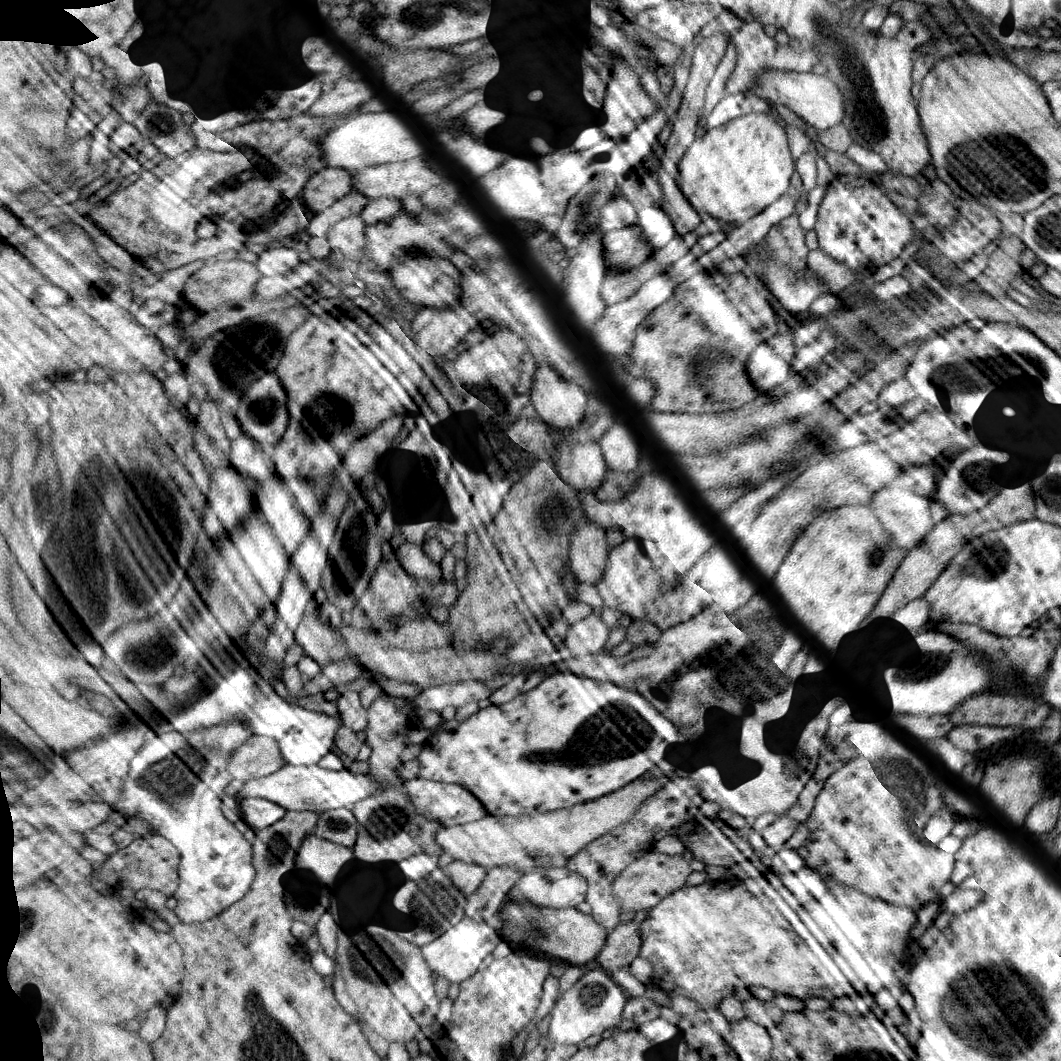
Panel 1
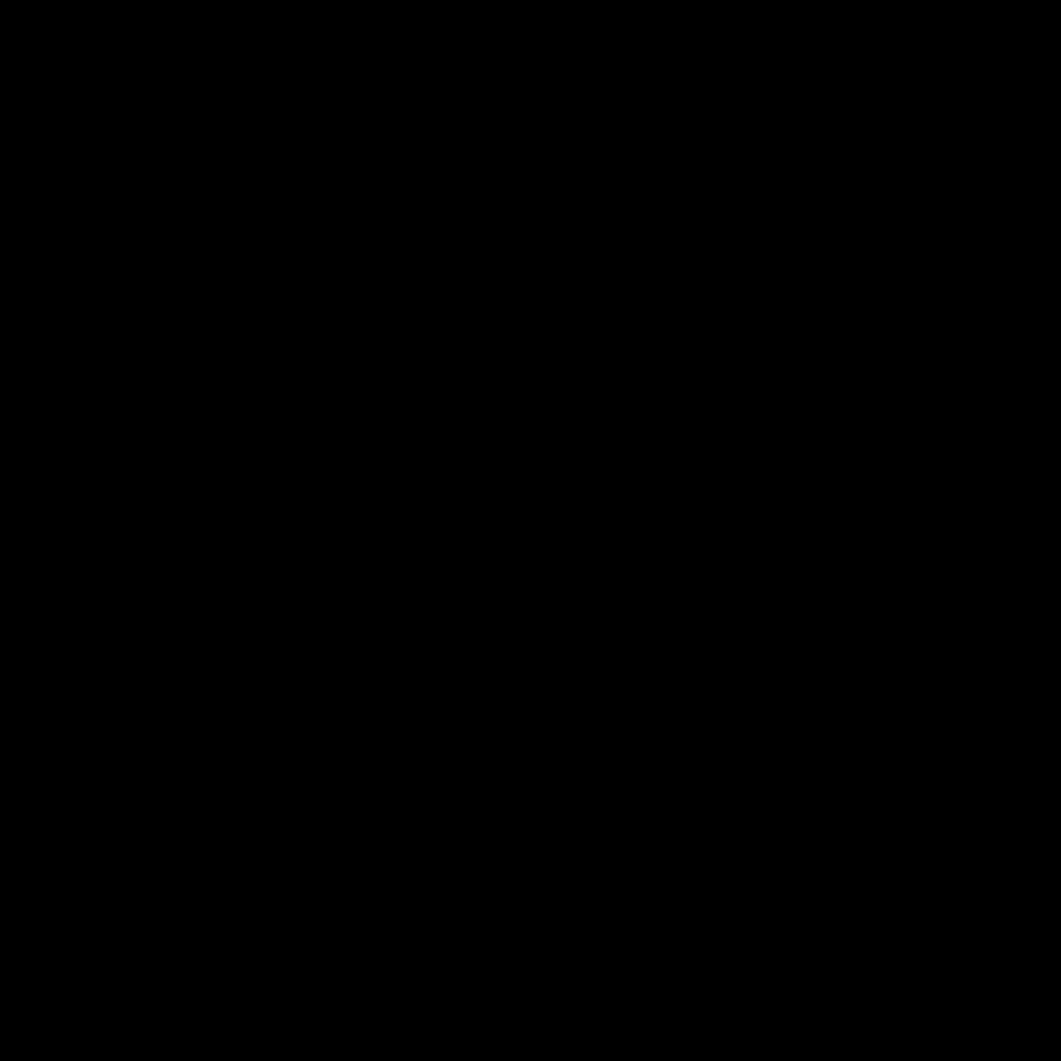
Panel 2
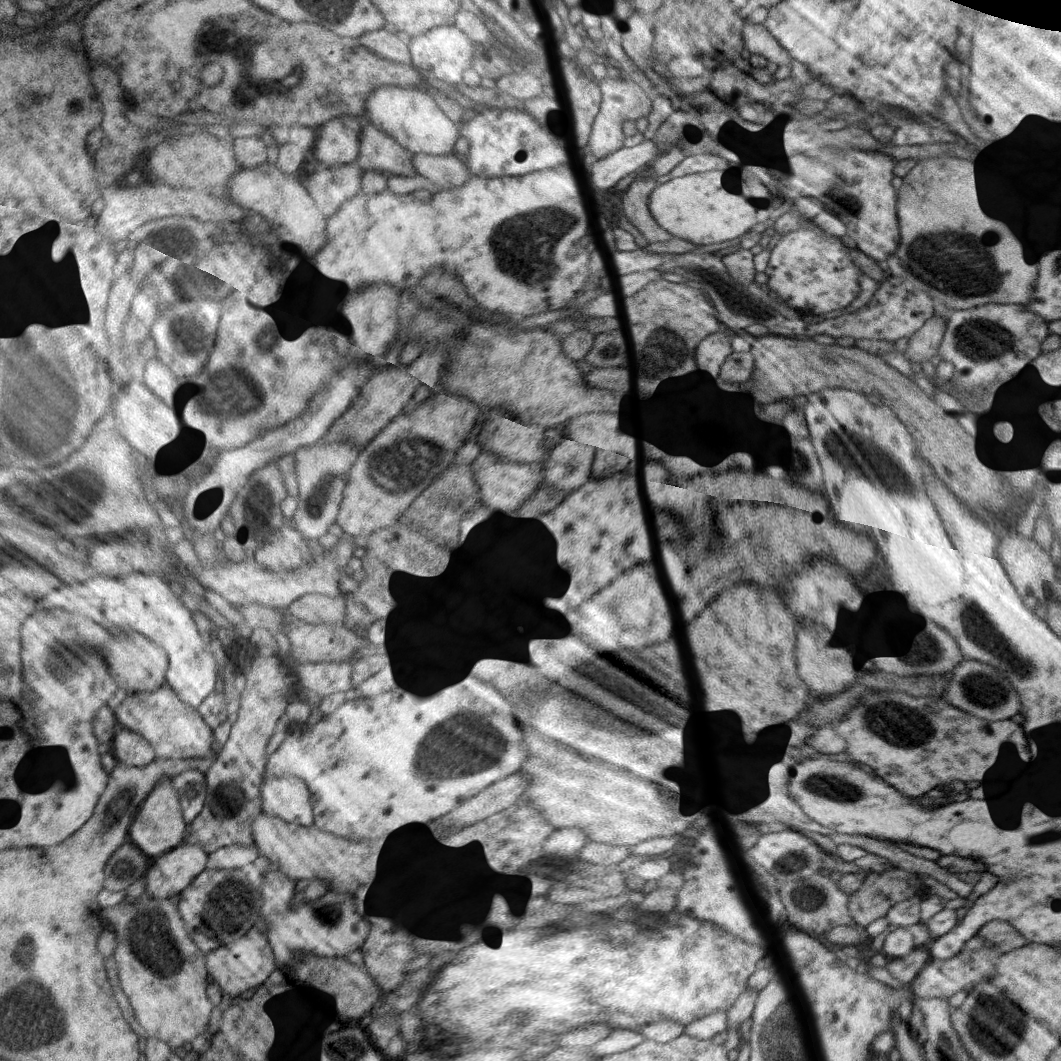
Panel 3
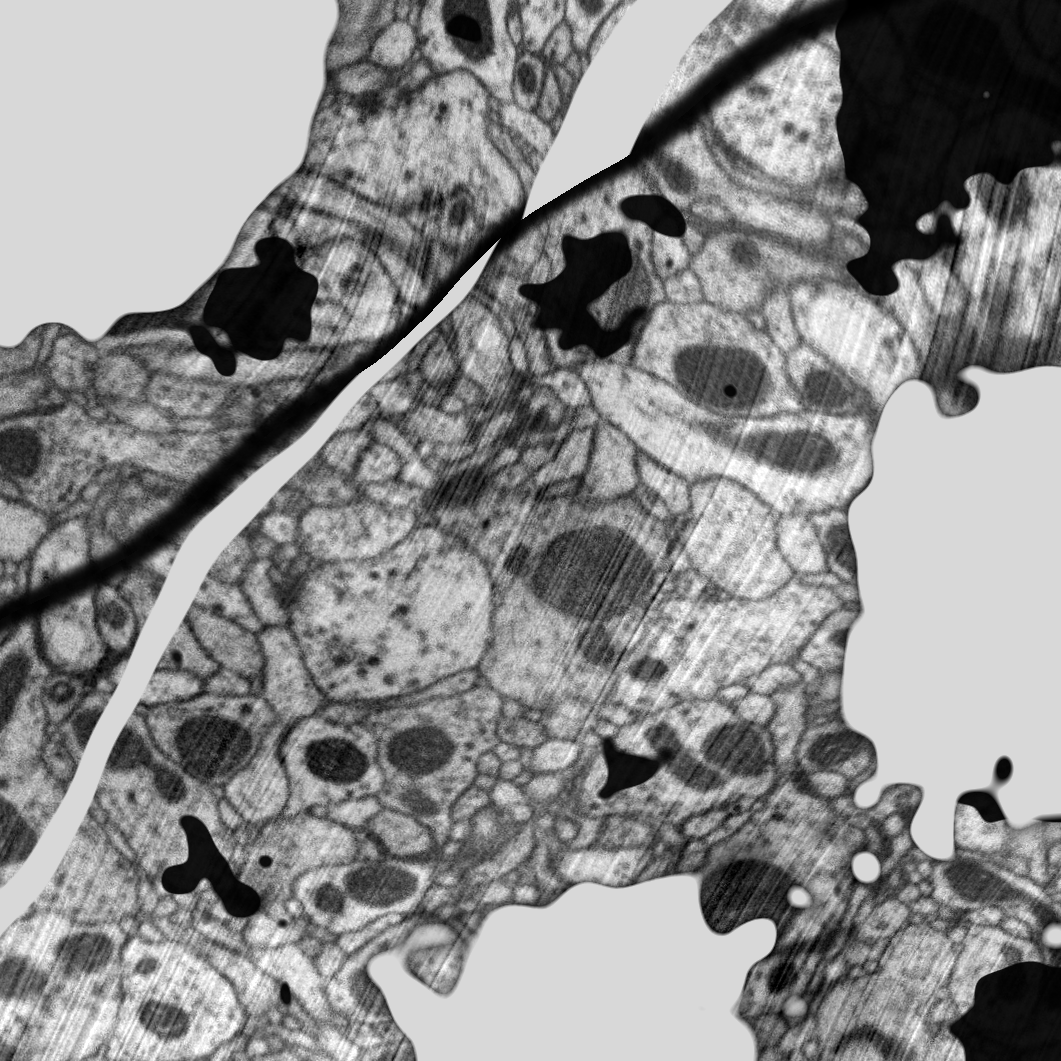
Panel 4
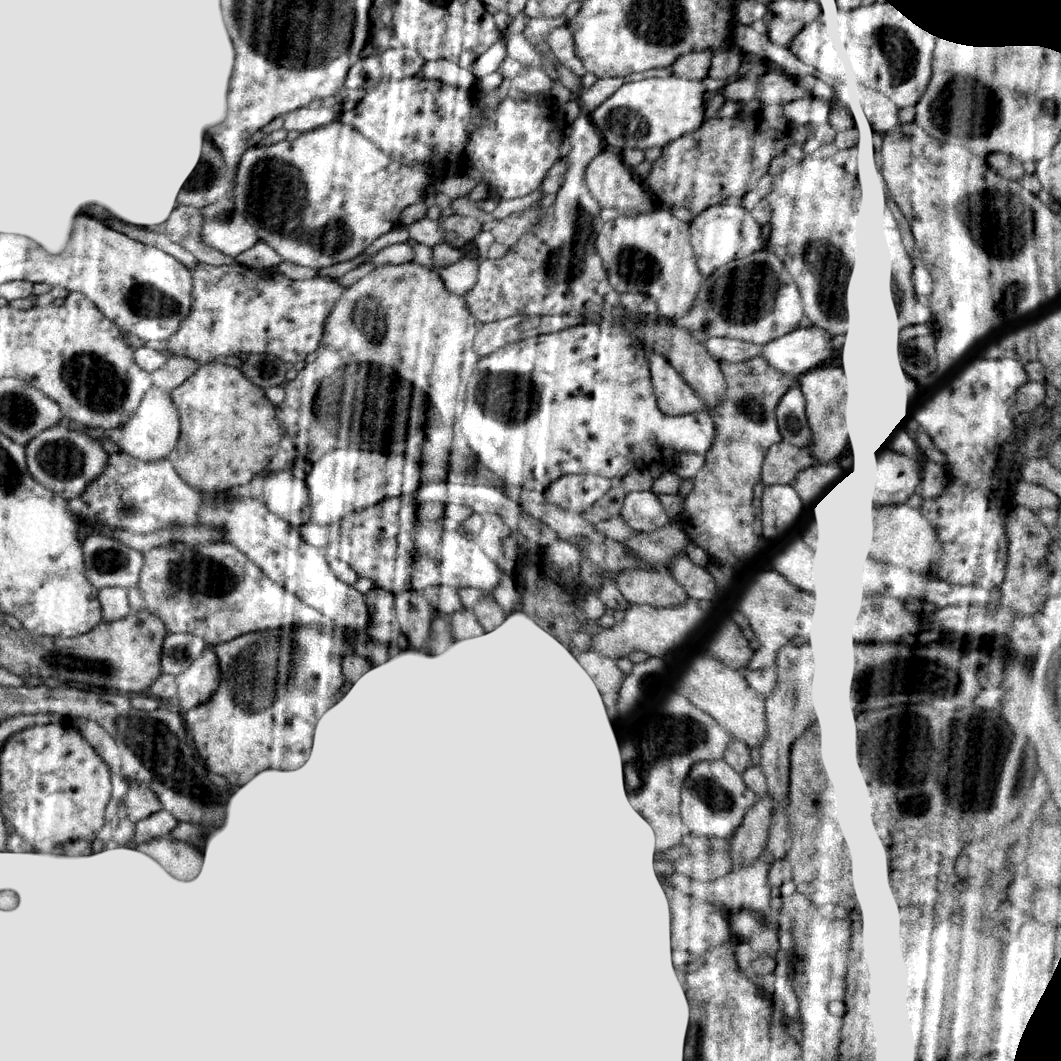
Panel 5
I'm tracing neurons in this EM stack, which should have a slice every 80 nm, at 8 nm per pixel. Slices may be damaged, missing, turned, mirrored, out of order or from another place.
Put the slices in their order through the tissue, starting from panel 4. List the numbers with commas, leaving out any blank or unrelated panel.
4, 5, 3, 1

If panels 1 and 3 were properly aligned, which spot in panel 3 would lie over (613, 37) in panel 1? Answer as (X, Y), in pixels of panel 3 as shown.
(603, 83)

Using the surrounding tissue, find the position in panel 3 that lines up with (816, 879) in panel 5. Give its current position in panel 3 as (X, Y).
(91, 252)

